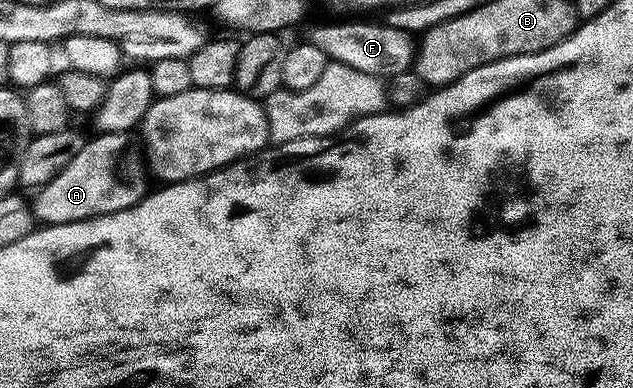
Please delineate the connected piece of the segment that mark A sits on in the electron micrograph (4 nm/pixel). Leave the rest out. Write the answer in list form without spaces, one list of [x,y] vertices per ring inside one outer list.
[[[104,132],[84,143],[81,151],[55,175],[52,180],[34,193],[33,216],[44,225],[72,224],[78,220],[91,220],[117,210],[125,210],[143,199],[149,191],[143,177],[144,165],[135,156],[127,156],[128,133]]]

